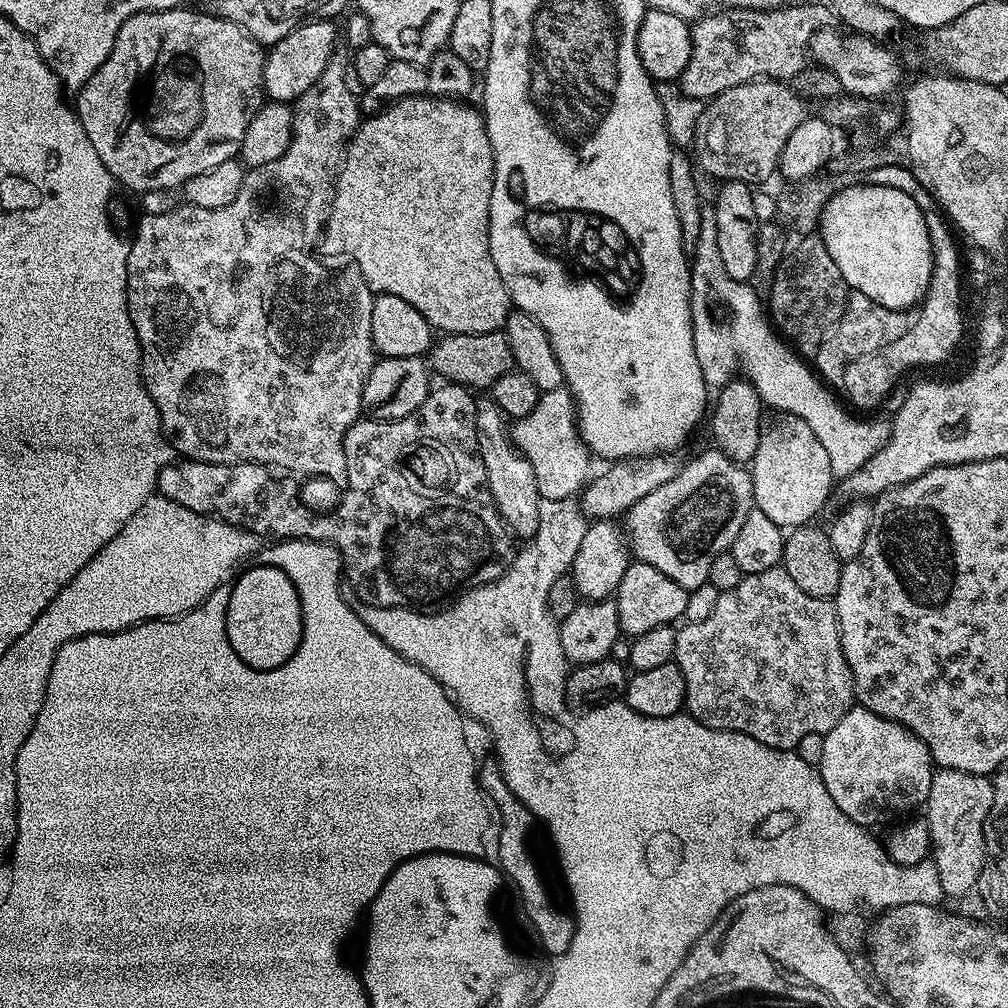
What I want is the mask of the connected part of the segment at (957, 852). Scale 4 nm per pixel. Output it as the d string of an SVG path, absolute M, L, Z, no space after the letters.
M949 768L933 771L926 805L926 811L928 811L926 819L932 839L930 859L938 870L938 878L942 882L945 897L964 896L975 889L978 874L982 874L984 865L984 823L990 814L990 806L994 806L994 786L989 777L966 774L962 770Z

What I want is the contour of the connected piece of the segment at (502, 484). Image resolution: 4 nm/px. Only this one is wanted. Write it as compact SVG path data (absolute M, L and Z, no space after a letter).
M491 398L476 400L476 437L482 466L486 470L488 489L509 533L516 538L521 536L524 542L531 540L538 530L538 510L542 499L538 478L534 478L534 466L530 466L512 440L509 417Z

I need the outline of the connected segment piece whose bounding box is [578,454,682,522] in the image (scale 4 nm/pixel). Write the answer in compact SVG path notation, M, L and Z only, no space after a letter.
M661 454L651 458L636 458L631 462L616 462L605 467L608 469L601 476L593 475L579 493L580 511L592 522L615 521L618 516L623 517L634 506L634 502L646 498L650 490L658 490L658 486L670 482L679 474L682 464L676 458L672 454Z

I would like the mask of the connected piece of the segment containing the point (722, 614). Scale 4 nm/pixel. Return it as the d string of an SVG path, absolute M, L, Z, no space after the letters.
M782 566L762 570L762 574L745 575L738 582L738 586L734 586L734 590L720 593L718 603L715 604L714 610L710 610L707 618L702 618L702 622L685 623L683 627L684 629L681 627L676 633L674 663L682 670L682 678L686 682L684 702L687 715L694 717L699 724L704 724L708 728L717 728L723 732L741 732L771 748L792 750L798 742L802 742L802 738L806 738L806 734L823 736L825 732L838 726L838 718L842 718L842 714L846 714L854 706L852 675L850 666L846 662L846 654L842 654L835 603L831 599L823 600L806 594L806 590L801 590L794 582L794 578L790 578L790 574L786 574Z

